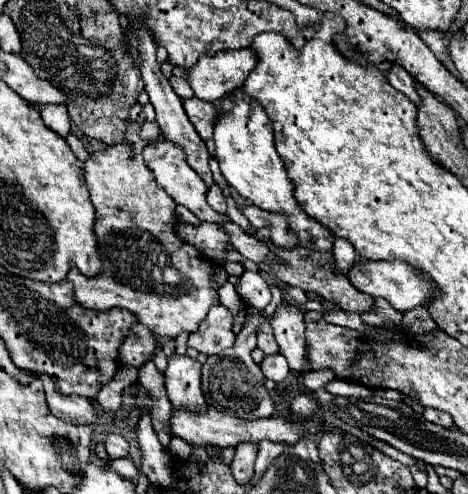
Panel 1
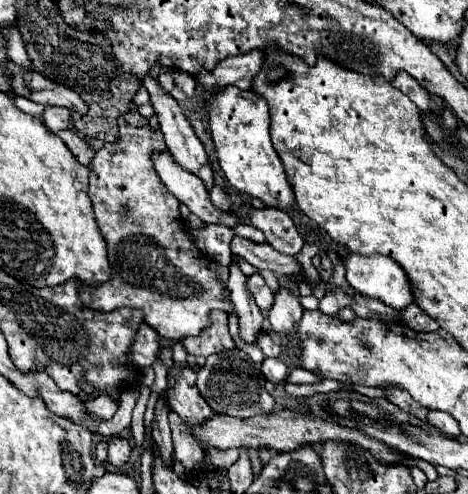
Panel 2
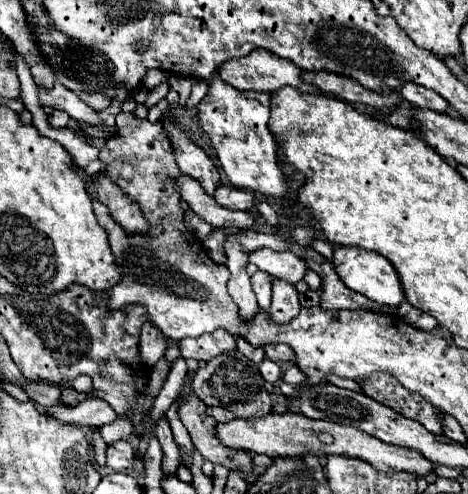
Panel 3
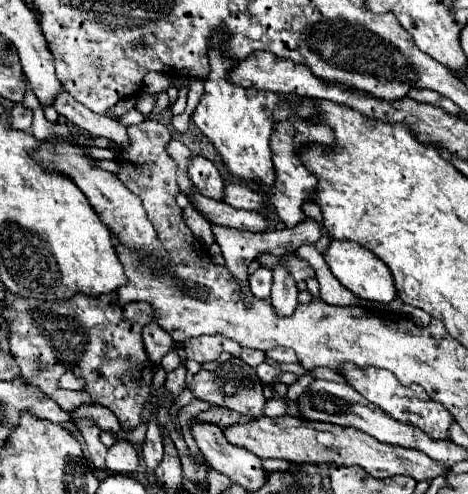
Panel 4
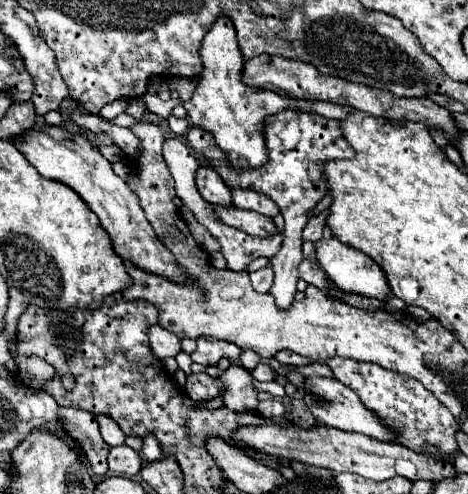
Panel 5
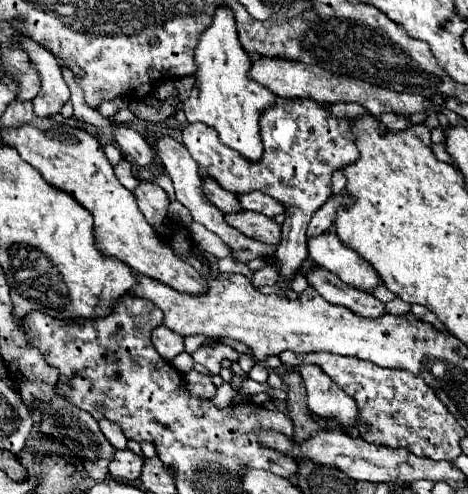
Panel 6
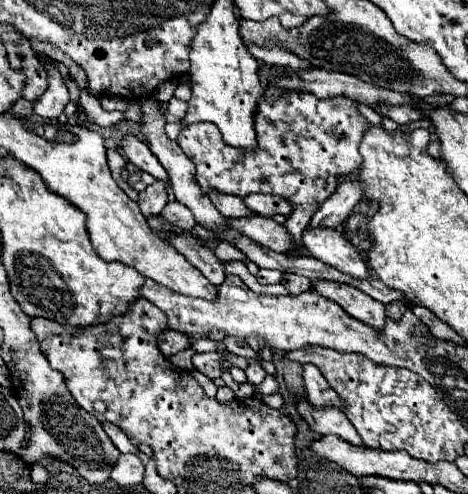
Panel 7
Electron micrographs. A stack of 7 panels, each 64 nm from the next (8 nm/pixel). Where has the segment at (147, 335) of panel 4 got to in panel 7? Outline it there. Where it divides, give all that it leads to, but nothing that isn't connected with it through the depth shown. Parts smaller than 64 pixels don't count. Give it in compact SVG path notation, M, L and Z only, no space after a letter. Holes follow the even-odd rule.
M164 330L160 334L160 350L164 352L164 356L174 356L186 348L190 348L190 336L188 334L182 334L182 332L176 332L176 330Z

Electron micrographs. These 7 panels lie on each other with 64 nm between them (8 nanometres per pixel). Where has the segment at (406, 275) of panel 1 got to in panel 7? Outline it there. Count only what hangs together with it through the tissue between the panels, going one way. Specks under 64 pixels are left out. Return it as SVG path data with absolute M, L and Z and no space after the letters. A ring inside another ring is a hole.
M306 228L302 234L302 242L314 258L338 268L340 272L354 278L368 276L364 258L338 228Z

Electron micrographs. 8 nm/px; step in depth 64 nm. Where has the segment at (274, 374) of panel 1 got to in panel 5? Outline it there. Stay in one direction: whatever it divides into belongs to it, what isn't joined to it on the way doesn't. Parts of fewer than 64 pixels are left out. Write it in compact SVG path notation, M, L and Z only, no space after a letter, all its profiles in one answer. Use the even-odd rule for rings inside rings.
M260 362L250 374L252 374L254 380L260 380L260 382L268 382L268 380L274 378L274 372L270 370L270 366L266 362Z

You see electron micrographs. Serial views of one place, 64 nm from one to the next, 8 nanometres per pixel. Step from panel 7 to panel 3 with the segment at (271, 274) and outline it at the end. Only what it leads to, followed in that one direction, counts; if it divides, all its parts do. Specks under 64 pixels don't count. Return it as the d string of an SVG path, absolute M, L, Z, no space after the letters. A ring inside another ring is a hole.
M258 270L252 276L252 290L254 290L256 298L258 298L258 306L260 308L270 308L270 288L272 288L270 274Z

